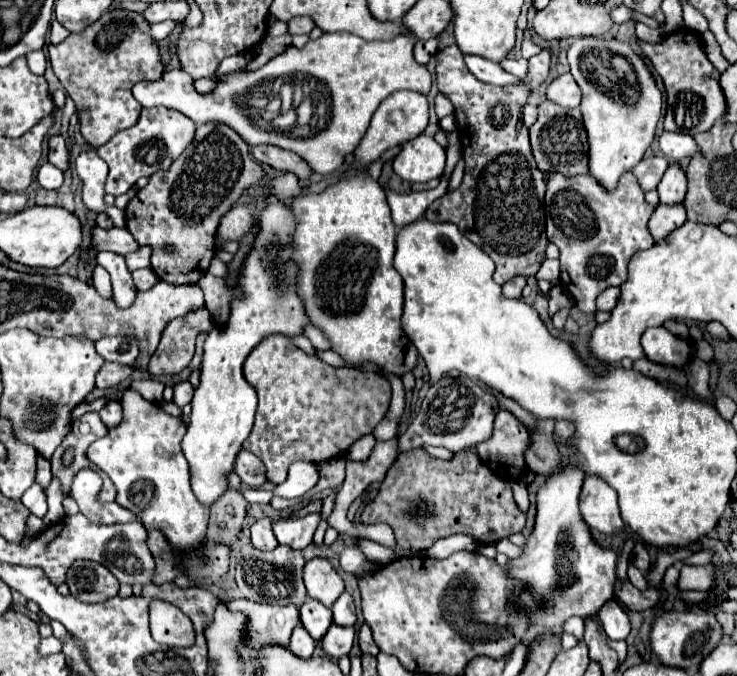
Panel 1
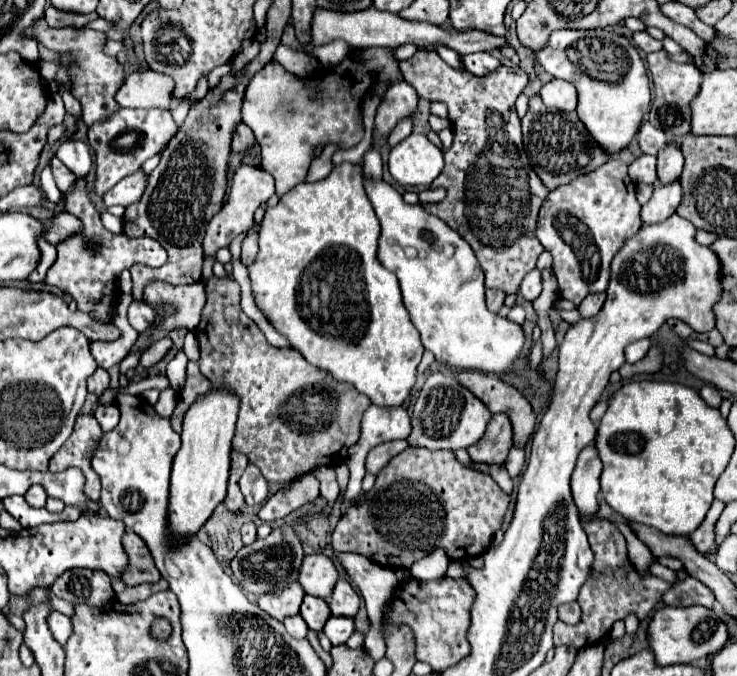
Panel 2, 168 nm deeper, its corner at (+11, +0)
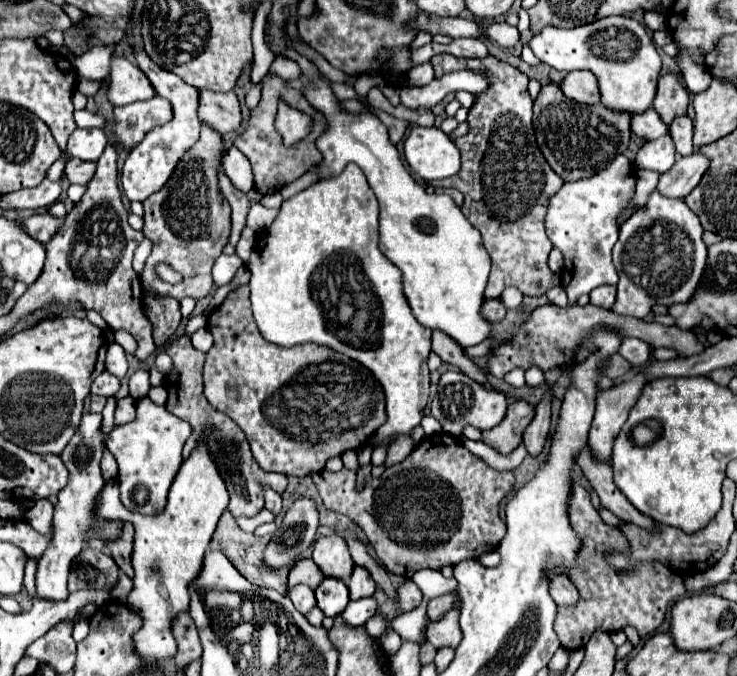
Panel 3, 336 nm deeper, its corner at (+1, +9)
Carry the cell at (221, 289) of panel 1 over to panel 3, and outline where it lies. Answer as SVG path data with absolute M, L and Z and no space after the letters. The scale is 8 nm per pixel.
M248 285L232 291L226 301L210 313L208 325L214 335L214 345L204 361L204 397L214 409L226 413L240 425L248 437L256 463L264 471L306 477L310 471L324 469L330 457L356 449L356 435L358 449L364 447L376 429L386 423L384 391L366 367L330 347L300 343L286 349L264 341L254 325Z

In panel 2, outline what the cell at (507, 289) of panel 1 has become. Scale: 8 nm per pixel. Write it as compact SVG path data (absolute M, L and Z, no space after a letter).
M486 290L486 304L494 312L498 312L504 306L504 298L506 294L502 290Z

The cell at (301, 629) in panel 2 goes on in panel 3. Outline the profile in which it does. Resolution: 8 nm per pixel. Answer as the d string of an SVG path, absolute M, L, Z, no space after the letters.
M296 585L294 589L288 591L288 597L290 601L294 603L294 607L306 615L314 605L316 605L316 597L314 597L314 591L308 587L308 585Z

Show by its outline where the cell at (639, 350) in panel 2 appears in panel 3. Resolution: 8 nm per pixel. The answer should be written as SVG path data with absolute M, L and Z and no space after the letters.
M622 339L622 345L620 345L618 353L626 361L630 361L630 365L636 369L636 367L642 367L648 361L650 347L640 339Z

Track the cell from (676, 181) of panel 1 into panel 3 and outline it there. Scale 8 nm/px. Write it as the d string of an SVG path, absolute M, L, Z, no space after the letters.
M682 115L682 117L676 117L670 125L670 135L674 139L674 147L676 147L676 153L678 155L690 155L694 151L692 147L692 119L688 115Z

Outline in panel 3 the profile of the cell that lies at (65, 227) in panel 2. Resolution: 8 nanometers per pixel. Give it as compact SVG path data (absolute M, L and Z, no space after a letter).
M48 213L44 215L32 215L22 219L22 227L26 229L26 233L30 233L38 243L48 243L50 237L58 231L58 227L62 225L64 219L54 219Z

